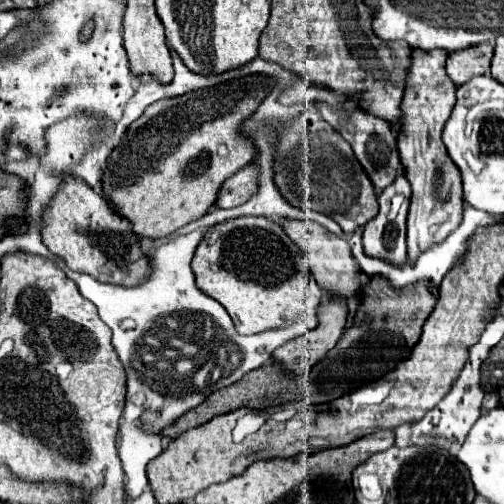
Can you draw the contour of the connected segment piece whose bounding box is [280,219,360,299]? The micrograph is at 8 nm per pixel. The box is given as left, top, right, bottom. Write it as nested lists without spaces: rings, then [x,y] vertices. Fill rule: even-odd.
[[[282,219],[282,221],[280,221],[280,227],[282,227],[282,229],[286,231],[286,235],[302,249],[302,253],[304,253],[304,257],[306,257],[306,263],[308,263],[308,267],[312,269],[314,279],[318,281],[320,287],[328,289],[330,293],[338,293],[338,295],[342,295],[344,299],[358,297],[358,291],[360,291],[360,281],[356,279],[358,267],[356,267],[356,263],[354,263],[354,259],[352,259],[348,241],[336,237],[336,235],[330,233],[326,227],[322,227],[322,225],[318,225],[318,223],[312,223],[312,221]]]

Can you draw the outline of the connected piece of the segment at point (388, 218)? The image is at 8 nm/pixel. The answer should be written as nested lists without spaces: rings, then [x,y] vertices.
[[[400,171],[396,181],[378,195],[380,211],[374,219],[370,219],[364,225],[364,235],[362,235],[364,251],[370,257],[386,259],[386,261],[398,263],[398,265],[406,261],[406,215],[408,215],[408,207],[410,207],[410,195],[412,195],[412,189],[406,179],[406,171]]]

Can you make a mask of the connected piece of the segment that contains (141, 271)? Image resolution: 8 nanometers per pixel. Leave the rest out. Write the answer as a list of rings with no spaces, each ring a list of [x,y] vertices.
[[[66,179],[66,185],[44,211],[44,245],[66,261],[72,271],[88,273],[102,283],[136,287],[150,277],[152,261],[142,251],[140,237],[130,231],[130,221],[122,219],[104,195],[94,193],[80,179]]]

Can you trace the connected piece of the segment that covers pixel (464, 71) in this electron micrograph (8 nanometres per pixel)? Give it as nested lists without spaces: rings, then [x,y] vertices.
[[[488,43],[472,45],[462,51],[450,53],[448,63],[446,63],[446,71],[456,85],[462,85],[476,75],[488,73],[490,59],[492,59],[492,45],[488,45]]]

